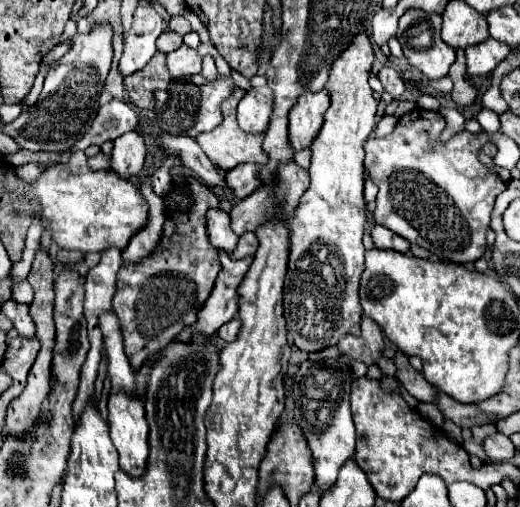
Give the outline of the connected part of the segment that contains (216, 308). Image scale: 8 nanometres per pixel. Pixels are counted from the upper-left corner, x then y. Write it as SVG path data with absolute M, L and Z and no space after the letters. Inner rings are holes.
M221 250L221 274L217 276L213 294L209 296L209 302L205 304L205 310L201 310L201 318L195 326L185 328L177 338L189 338L189 334L195 334L195 330L205 330L205 334L213 334L217 328L227 324L231 318L235 318L239 308L239 294L237 286L243 282L249 266L253 262L253 256L231 260Z

